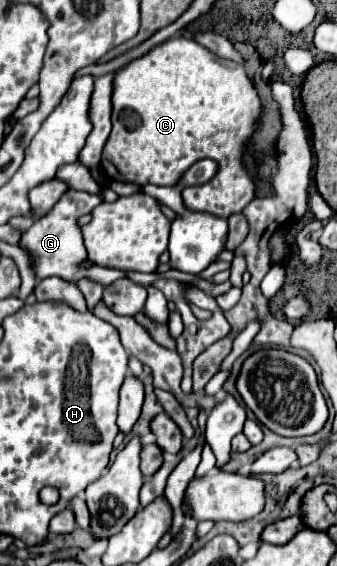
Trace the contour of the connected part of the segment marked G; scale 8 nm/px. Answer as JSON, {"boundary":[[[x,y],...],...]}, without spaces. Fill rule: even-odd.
{"boundary":[[[65,191],[63,197],[55,203],[55,207],[41,219],[37,219],[23,235],[19,241],[19,247],[27,251],[29,259],[31,259],[31,267],[37,275],[37,279],[47,279],[47,277],[61,277],[63,281],[69,283],[77,283],[81,279],[89,279],[95,283],[101,283],[103,287],[111,285],[117,279],[127,277],[125,271],[119,269],[103,269],[99,265],[91,265],[91,267],[83,267],[83,261],[87,261],[87,251],[83,245],[83,237],[77,225],[77,217],[91,213],[93,207],[97,207],[101,203],[99,195],[91,195],[91,193],[83,193],[83,191]]]}

